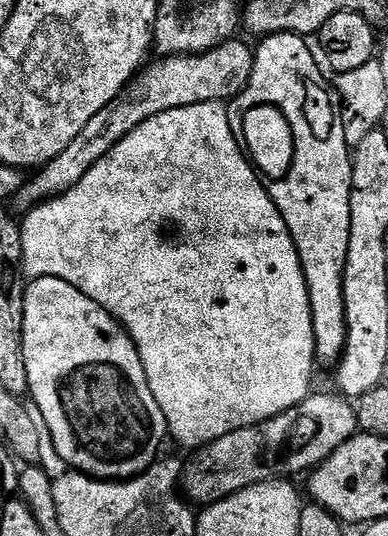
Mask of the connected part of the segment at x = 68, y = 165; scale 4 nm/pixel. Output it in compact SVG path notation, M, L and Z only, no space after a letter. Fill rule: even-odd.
M239 39L222 42L215 49L203 53L185 53L179 57L163 57L155 60L155 65L147 64L138 76L123 89L121 95L108 103L84 126L84 131L56 155L56 159L42 166L27 180L26 186L18 192L16 204L22 211L29 211L35 205L42 204L68 191L92 171L92 167L100 159L110 153L112 147L120 139L124 139L140 123L149 117L160 115L164 111L172 111L180 107L192 107L196 103L209 101L229 102L237 97L240 91L252 79L254 66L254 49L246 46ZM150 65L150 66L149 66Z

